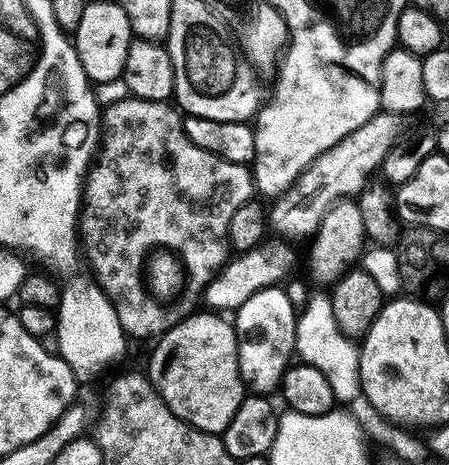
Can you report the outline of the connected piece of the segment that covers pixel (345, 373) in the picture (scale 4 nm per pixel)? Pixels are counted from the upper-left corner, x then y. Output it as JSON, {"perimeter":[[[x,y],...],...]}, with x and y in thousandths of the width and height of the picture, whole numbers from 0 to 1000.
{"perimeter":[[[726,632],[697,637],[670,660],[657,690],[657,763],[673,778],[697,785],[697,794],[715,794],[715,802],[724,802],[733,830],[742,837],[748,869],[755,871],[773,871],[764,867],[782,867],[791,856],[797,860],[808,837],[797,761],[728,763],[728,744],[764,746],[775,744],[775,738],[773,723],[759,716],[759,708],[751,708],[751,682],[742,682],[742,656]]]}

